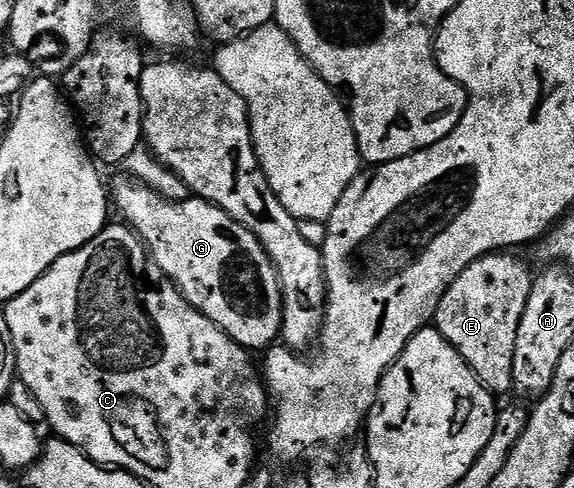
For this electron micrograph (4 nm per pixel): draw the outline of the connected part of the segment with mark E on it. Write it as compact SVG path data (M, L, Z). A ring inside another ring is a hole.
M492 254L473 261L445 290L445 298L435 311L433 327L447 339L449 346L465 358L465 362L477 374L477 378L492 394L511 392L513 388L513 350L517 350L517 326L521 326L521 314L529 302L533 272L515 254Z

